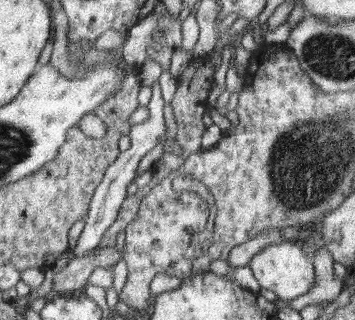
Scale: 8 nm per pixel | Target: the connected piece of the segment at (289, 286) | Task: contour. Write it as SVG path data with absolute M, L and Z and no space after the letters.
M282 241L266 247L252 258L249 266L254 270L261 287L272 291L283 302L291 302L306 295L316 285L315 262L308 258L303 244L298 241Z

